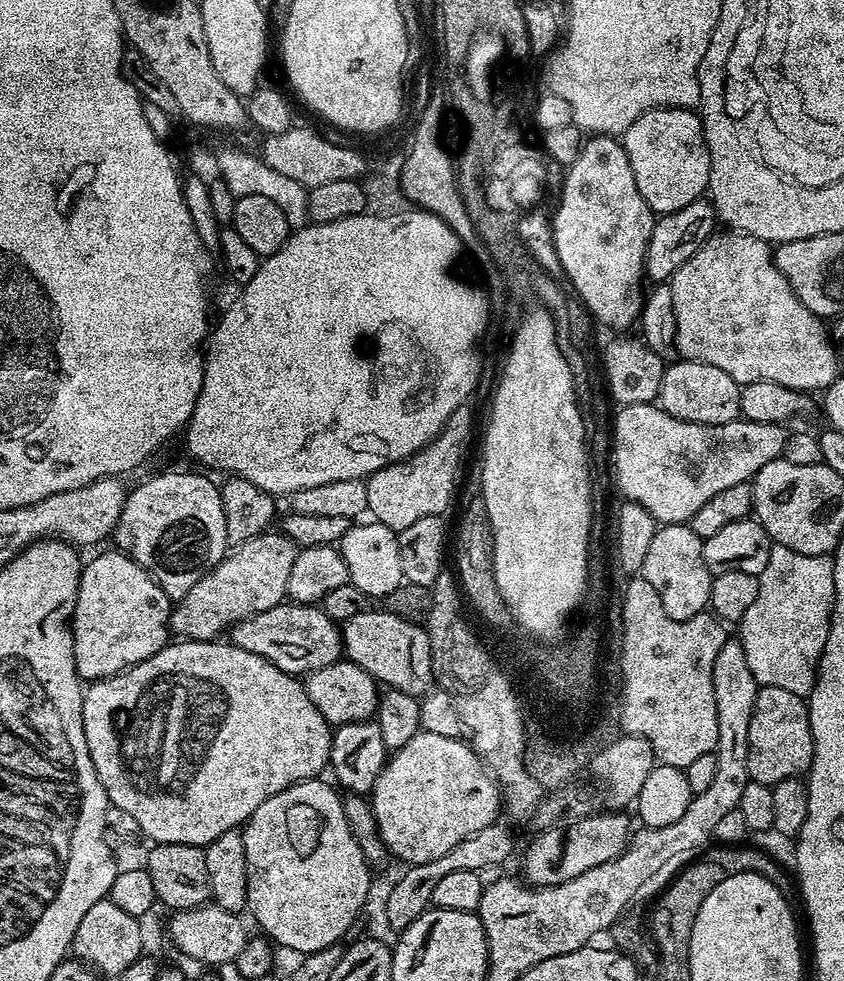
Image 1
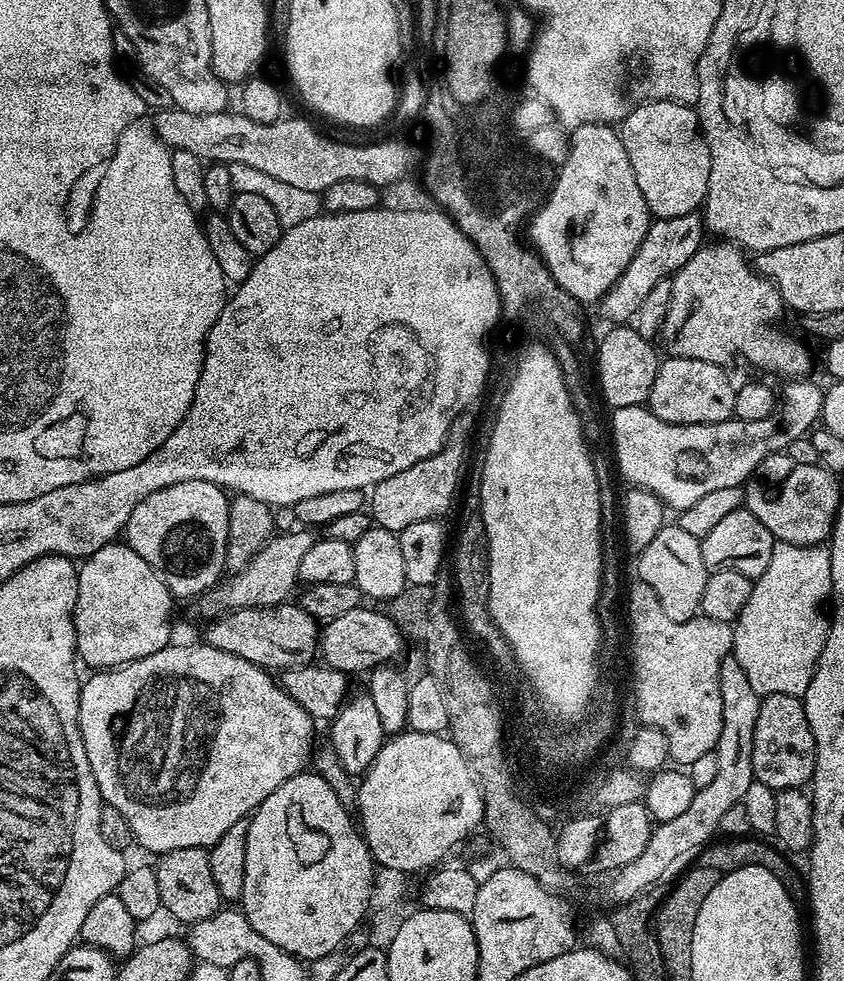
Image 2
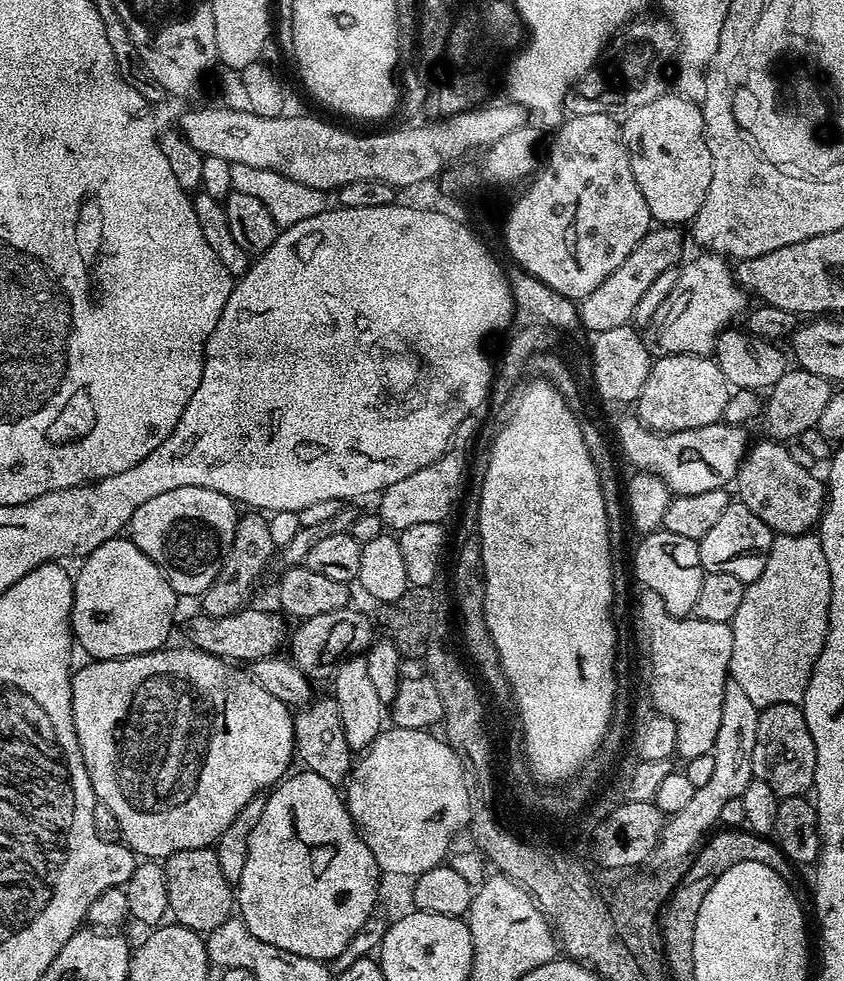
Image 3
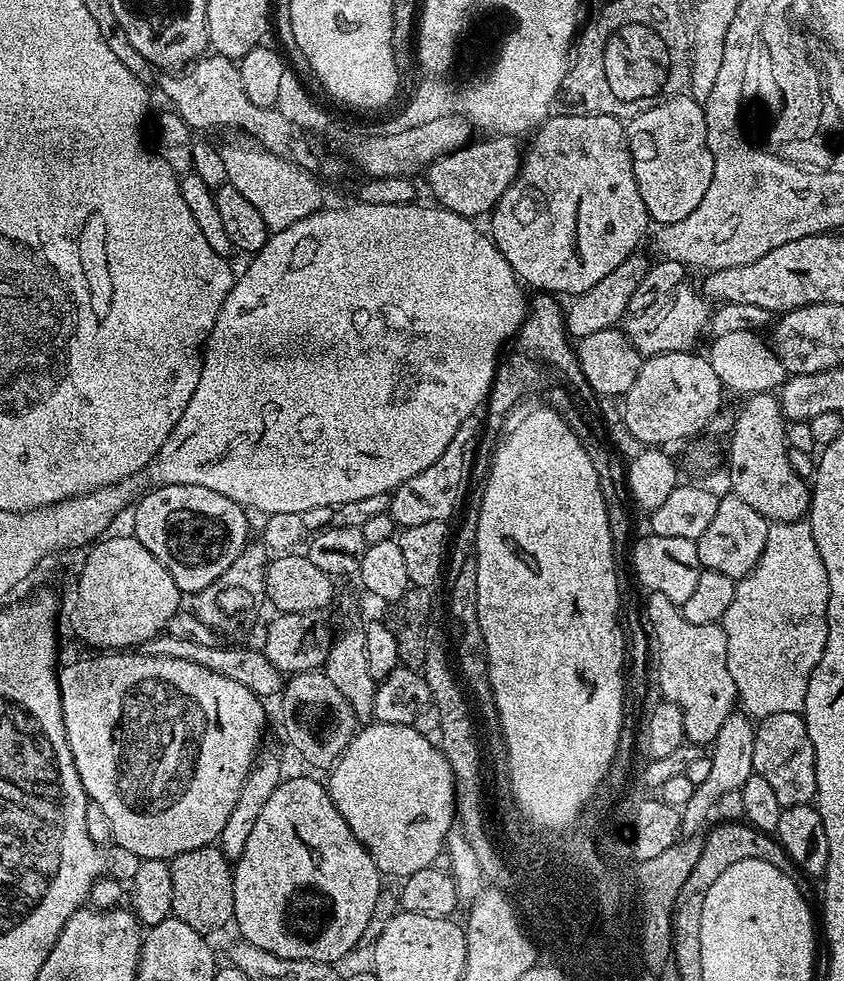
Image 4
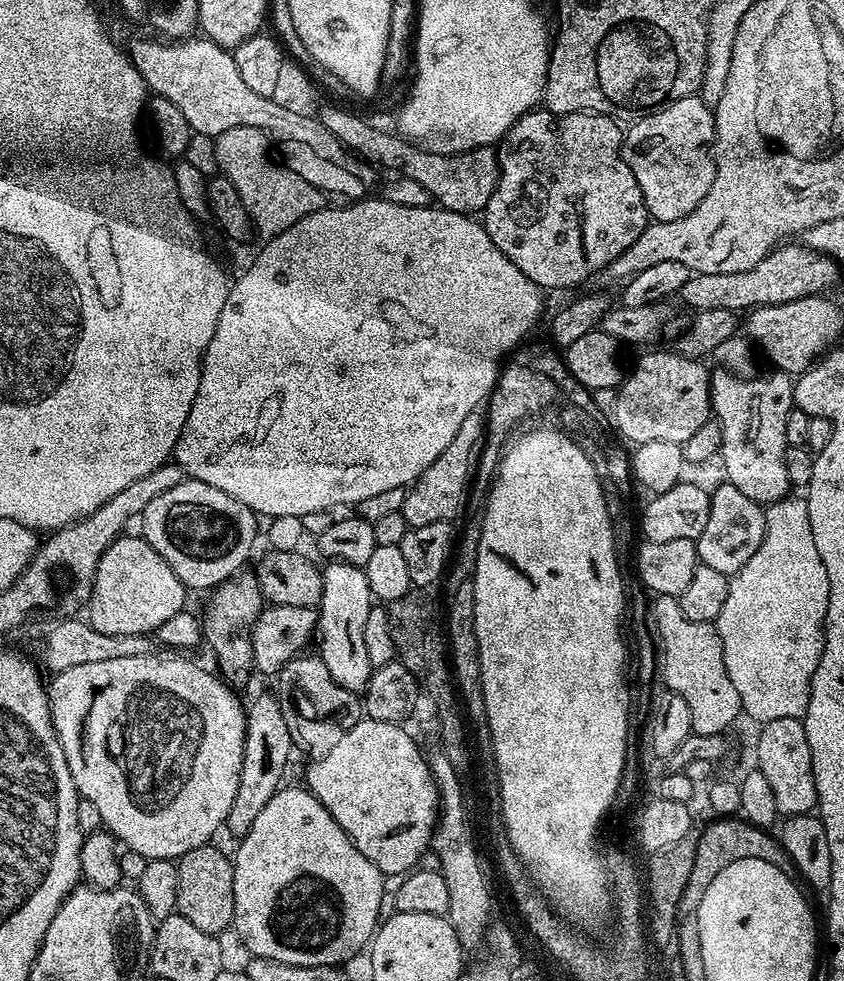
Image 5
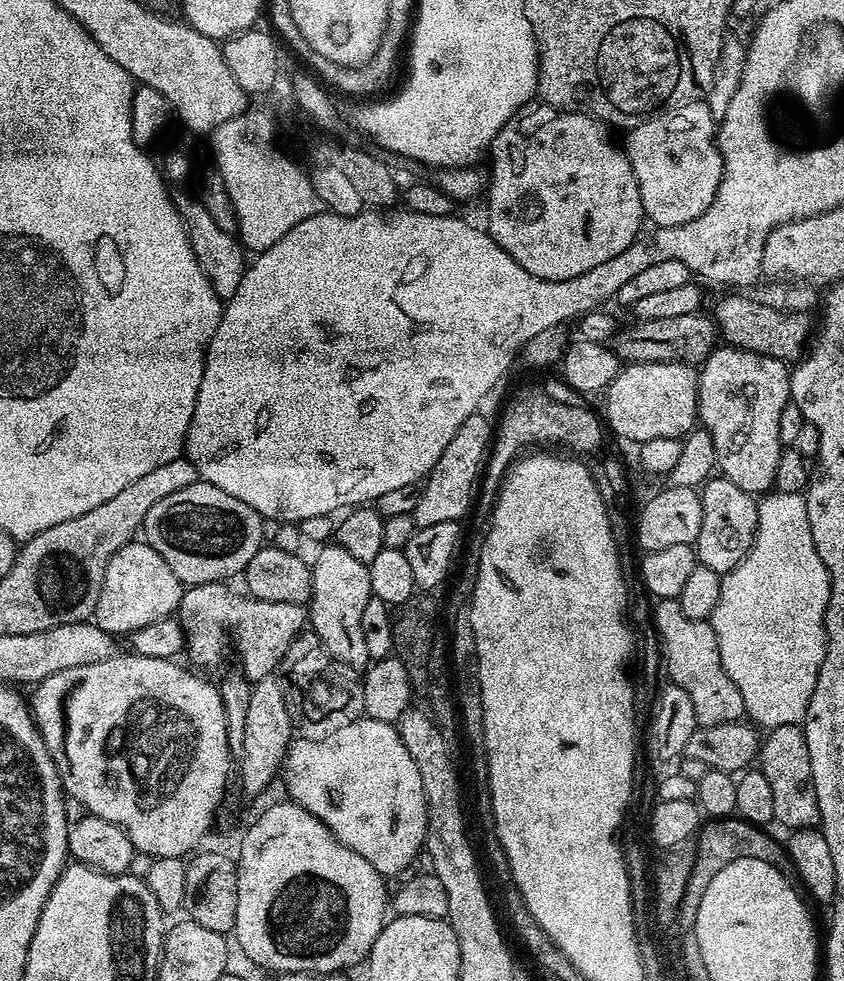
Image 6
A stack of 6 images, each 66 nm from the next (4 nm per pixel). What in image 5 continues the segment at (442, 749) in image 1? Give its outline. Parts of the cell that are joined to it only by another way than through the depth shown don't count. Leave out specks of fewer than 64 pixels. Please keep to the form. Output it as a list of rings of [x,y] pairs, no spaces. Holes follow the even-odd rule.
[[[361,718],[354,727],[347,729],[337,739],[331,748],[323,753],[321,760],[316,760],[308,768],[308,781],[306,787],[318,798],[318,802],[322,802],[322,806],[326,806],[326,810],[330,810],[330,814],[334,818],[334,822],[338,822],[338,826],[342,826],[342,830],[346,830],[346,834],[354,842],[354,846],[358,850],[362,850],[362,854],[366,854],[366,858],[370,858],[370,862],[374,862],[374,866],[378,866],[378,870],[388,875],[398,875],[400,873],[409,873],[413,871],[421,863],[420,860],[424,856],[424,851],[429,851],[432,843],[432,834],[436,831],[436,821],[440,811],[440,795],[436,789],[436,780],[432,777],[432,771],[428,769],[428,762],[425,753],[420,753],[420,748],[416,745],[416,740],[407,732],[407,727],[391,724],[390,722],[378,722],[377,720],[369,720]]]

